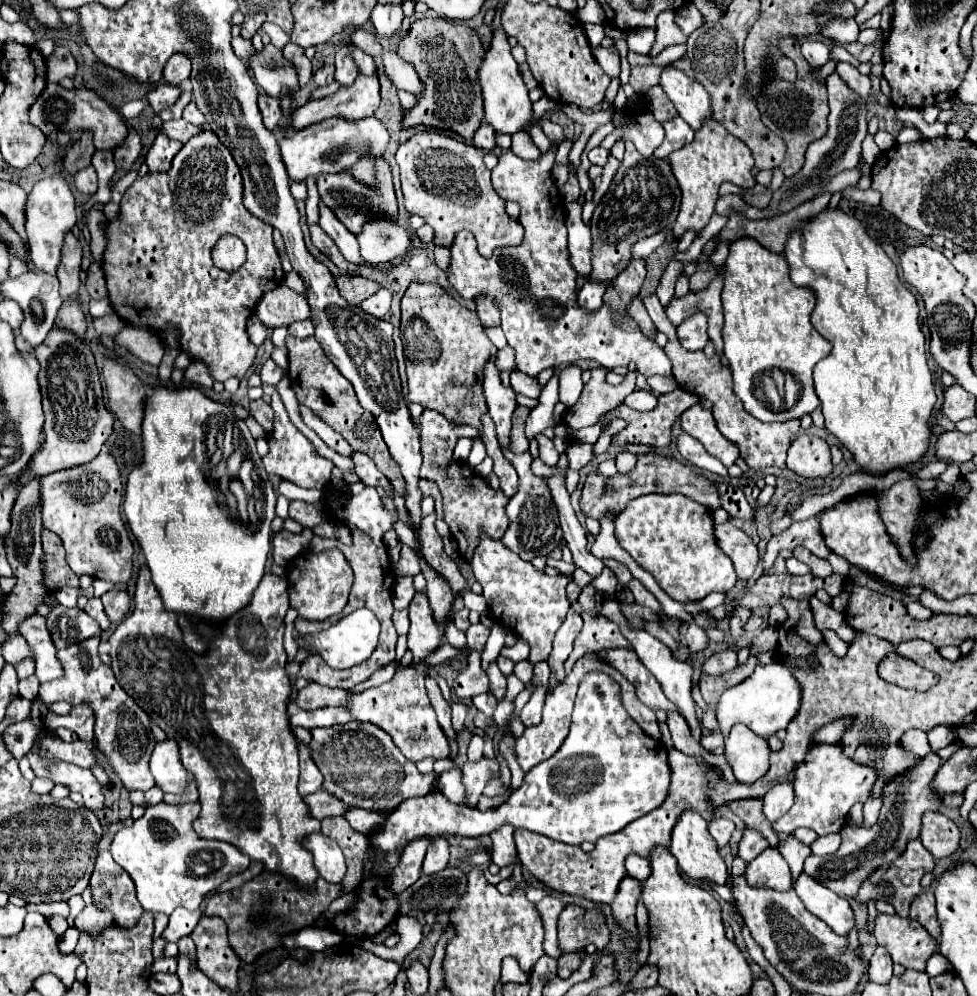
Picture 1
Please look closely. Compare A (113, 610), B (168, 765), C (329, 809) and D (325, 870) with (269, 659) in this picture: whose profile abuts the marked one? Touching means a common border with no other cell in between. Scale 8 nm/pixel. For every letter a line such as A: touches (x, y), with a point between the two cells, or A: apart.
A: touches (126, 616)
B: touches (180, 757)
C: touches (308, 810)
D: touches (309, 851)

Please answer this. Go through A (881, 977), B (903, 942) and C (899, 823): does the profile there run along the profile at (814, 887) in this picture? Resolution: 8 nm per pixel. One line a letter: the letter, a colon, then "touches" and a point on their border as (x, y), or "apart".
A: apart
B: apart
C: touches (824, 886)

